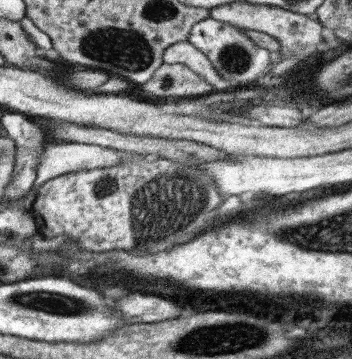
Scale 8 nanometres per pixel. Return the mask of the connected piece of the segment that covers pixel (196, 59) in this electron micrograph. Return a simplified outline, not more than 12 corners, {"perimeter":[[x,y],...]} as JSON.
{"perimeter":[[187,41],[163,50],[161,63],[182,64],[216,92],[236,88]]}

